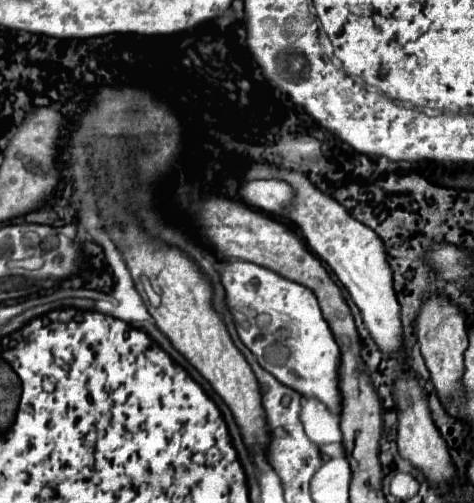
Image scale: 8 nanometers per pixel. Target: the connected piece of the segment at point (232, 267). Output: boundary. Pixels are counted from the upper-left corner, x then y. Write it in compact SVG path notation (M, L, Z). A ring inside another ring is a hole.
M231 261L219 269L219 275L225 289L225 303L233 315L237 335L241 337L243 345L253 355L257 355L259 365L283 385L295 389L303 397L319 399L333 413L339 413L339 347L327 321L321 315L315 295L307 287L255 263ZM279 329L283 331L281 337L275 335Z

